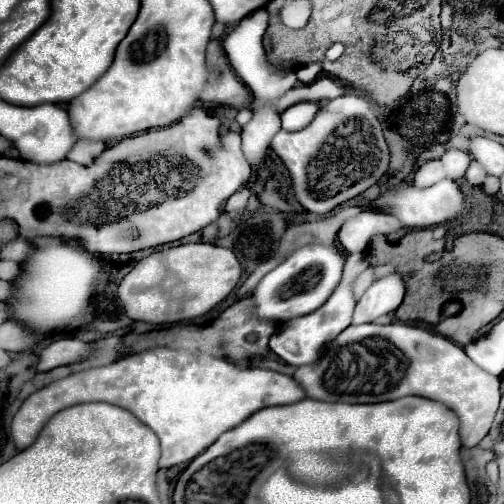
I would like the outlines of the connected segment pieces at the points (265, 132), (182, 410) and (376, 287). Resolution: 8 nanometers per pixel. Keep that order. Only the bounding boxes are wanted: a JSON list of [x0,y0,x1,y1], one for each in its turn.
[[242,108,280,172],[12,348,304,468],[352,274,404,324]]

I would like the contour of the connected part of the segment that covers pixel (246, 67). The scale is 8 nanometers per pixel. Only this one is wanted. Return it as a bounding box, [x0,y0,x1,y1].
[222,10,298,102]

